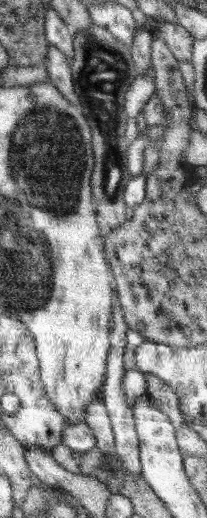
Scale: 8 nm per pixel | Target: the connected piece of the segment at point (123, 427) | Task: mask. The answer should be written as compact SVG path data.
M114 302L115 308L113 308L113 321L115 326L113 327L112 333L112 351L111 355L108 357L108 375L105 376L105 385L102 387L102 401L106 408L109 419L111 420L113 436L115 439L115 453L123 465L123 469L133 475L133 477L141 477L142 470L140 467L140 450L138 443L138 434L136 433L136 428L134 425L134 418L132 415L132 408L127 406L125 402L125 394L121 389L121 382L125 369L123 368L123 354L126 348L126 333L129 329L128 325L125 323L122 309L120 308L120 302Z

